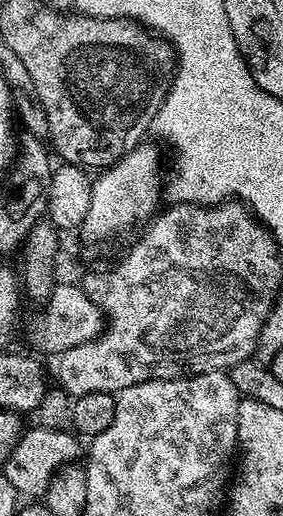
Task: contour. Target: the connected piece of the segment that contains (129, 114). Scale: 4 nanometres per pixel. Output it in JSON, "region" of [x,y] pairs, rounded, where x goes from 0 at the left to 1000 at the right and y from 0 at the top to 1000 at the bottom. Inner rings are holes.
{"region":[[[530,58],[498,64],[491,87],[449,83],[279,83],[265,87],[216,118],[216,145],[194,157],[223,172],[201,180],[194,172],[194,211],[265,211],[272,227],[300,238],[300,269],[244,269],[244,293],[223,293],[205,306],[223,316],[251,316],[261,324],[297,328],[375,328],[399,322],[428,304],[442,304],[473,285],[509,275],[505,260],[534,254],[534,238],[548,221],[590,186],[604,155],[625,136],[625,109],[615,91],[587,76],[565,72],[534,79]]]}

